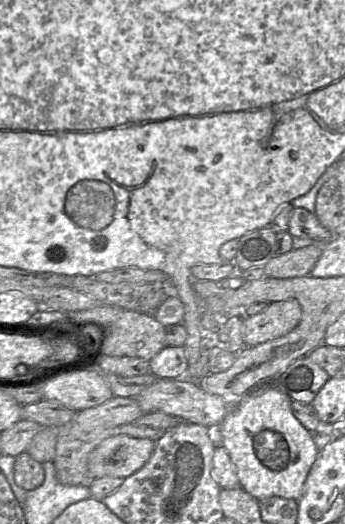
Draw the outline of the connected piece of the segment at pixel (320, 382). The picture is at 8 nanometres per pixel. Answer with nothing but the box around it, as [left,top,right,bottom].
[278,355,329,404]

